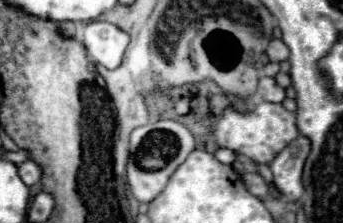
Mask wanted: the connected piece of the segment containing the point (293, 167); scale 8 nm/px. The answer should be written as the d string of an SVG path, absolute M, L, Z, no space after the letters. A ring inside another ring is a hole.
M299 134L269 164L275 186L287 200L299 200L303 194L303 164L311 152L311 140Z

